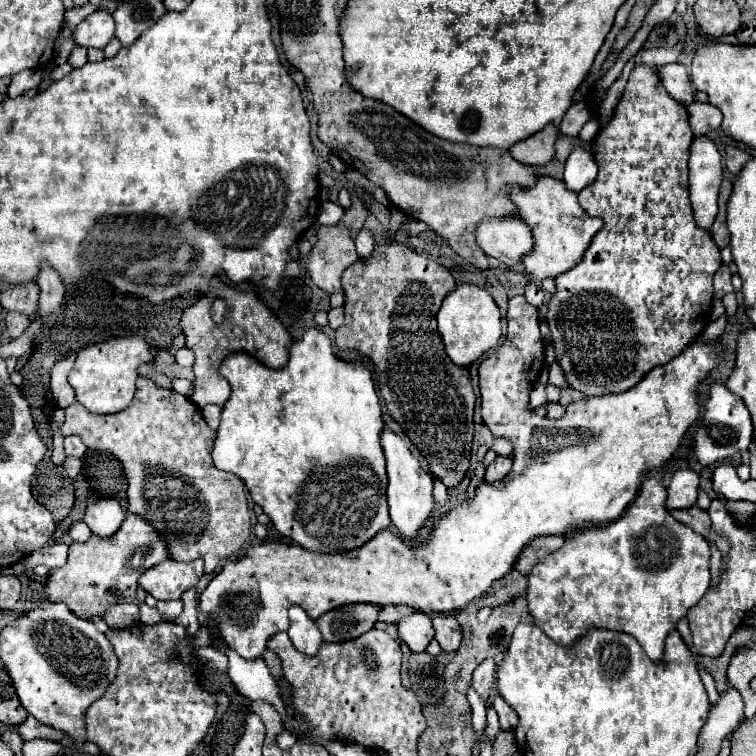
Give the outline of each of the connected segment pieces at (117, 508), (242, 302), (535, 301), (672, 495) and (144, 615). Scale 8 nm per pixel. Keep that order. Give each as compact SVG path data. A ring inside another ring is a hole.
M100 498L94 504L86 506L84 522L90 526L90 530L94 534L108 538L120 528L124 516L126 516L126 512L122 510L122 506L116 498Z
M218 276L210 280L210 290L206 294L200 294L196 302L182 312L180 326L186 336L186 346L196 354L196 362L194 362L196 392L192 396L192 402L198 408L204 408L206 404L222 406L228 400L230 386L224 378L218 376L218 366L222 364L224 356L244 350L250 356L258 358L258 362L266 364L268 368L280 368L288 362L288 346L292 338L282 326L282 322L270 312L270 308L258 298L256 292L252 290L240 292L232 286L224 286ZM216 298L222 298L226 304L226 314L220 324L214 322L210 314L210 308Z
M529 283L525 288L524 296L532 306L540 306L544 302L544 292L542 292L542 288L538 284Z
M690 468L676 470L666 488L666 508L690 508L698 496L698 474Z
M140 604L140 620L144 624L152 624L152 622L164 620L164 616L155 607L150 607L148 604Z

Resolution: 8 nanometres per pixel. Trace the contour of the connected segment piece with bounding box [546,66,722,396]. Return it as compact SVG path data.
M636 66L628 78L628 84L624 88L624 94L614 110L612 120L608 126L604 126L592 140L590 152L598 164L598 176L596 180L586 186L582 192L578 192L578 202L586 210L588 216L596 216L604 222L602 230L592 238L588 250L584 252L582 260L568 272L556 276L556 294L548 302L548 316L546 322L550 326L552 344L556 362L560 364L568 386L586 394L586 396L604 396L604 394L620 394L630 388L634 388L652 368L668 364L672 358L676 358L688 344L692 344L708 326L710 322L710 310L712 310L712 278L716 270L720 268L720 248L714 244L708 230L700 230L692 216L692 206L688 198L688 154L692 144L692 130L688 124L688 112L686 108L670 98L670 94L664 90L658 72L648 66Z

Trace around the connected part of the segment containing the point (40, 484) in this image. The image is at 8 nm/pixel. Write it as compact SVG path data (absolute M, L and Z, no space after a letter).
M42 460L32 480L34 498L40 500L54 516L54 522L62 522L74 504L74 480L62 466Z

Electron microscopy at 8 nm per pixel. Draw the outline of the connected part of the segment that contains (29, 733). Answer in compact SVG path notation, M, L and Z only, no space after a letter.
M28 716L20 726L18 726L18 732L22 736L22 740L34 740L34 738L46 738L46 740L56 740L60 742L64 738L64 734L52 726L46 726L46 724L40 724L36 718Z

